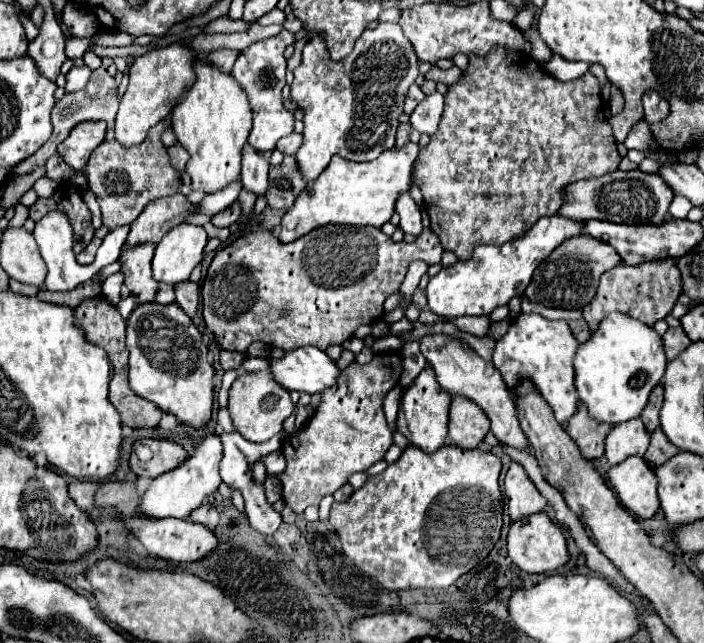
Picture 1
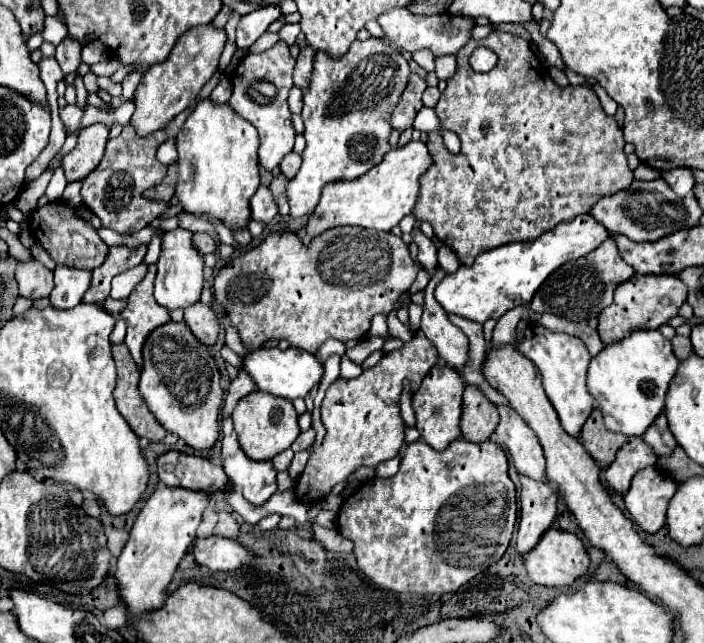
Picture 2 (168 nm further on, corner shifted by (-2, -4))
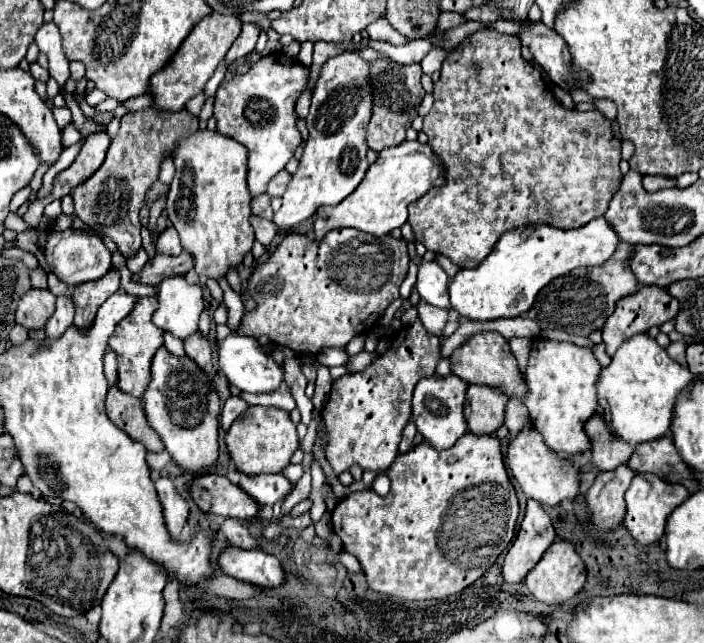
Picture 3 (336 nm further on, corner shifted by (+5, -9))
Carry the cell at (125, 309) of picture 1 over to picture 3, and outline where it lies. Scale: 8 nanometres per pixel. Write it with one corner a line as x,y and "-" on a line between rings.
109,348
105,352
105,374
107,374
109,384
113,384
117,380
117,354
113,348

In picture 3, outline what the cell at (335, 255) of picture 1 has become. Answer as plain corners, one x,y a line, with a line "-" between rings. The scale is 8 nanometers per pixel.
341,228
327,232
321,242
287,234
273,254
253,270
247,294
255,300
255,308
245,312
235,332
253,338
267,336
299,356
319,354
323,348
343,348
353,336
371,330
385,308
399,298
407,264
405,242
389,234
369,236
355,228

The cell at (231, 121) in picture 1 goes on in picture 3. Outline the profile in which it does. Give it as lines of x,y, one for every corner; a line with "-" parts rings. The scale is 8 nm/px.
199,128
197,132
181,138
173,150
175,162
175,178
171,182
171,190
167,194
167,218
173,228
179,232
181,246
193,254
197,272
219,278
227,274
229,266
237,266
243,256
251,250
255,240
253,228
249,224
251,216
251,192
247,188
247,148
237,140
221,134
219,130

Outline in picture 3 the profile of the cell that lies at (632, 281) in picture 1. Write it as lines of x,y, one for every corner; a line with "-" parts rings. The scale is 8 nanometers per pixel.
641,286
633,296
625,296
617,302
615,312
605,320
603,326
603,342
607,346
607,354
613,356
615,350
619,348
619,344
627,338
631,338
633,334
639,332
647,332
651,326
661,326
663,322
675,318
679,312
679,304
677,298
673,298
667,288
661,286

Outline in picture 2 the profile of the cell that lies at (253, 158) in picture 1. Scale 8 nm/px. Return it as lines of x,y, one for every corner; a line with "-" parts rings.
260,187
256,191
256,195
250,201
250,207
252,207
252,219
260,221
260,223
270,223
278,213
278,207
276,207
268,187

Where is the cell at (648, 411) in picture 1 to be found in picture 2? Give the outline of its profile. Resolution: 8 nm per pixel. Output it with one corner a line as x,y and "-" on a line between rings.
660,413
660,417
652,423
652,427
648,427
648,431
642,435
642,441
650,445
656,455
672,455
672,451
678,445
672,431
668,429
668,421
664,413

